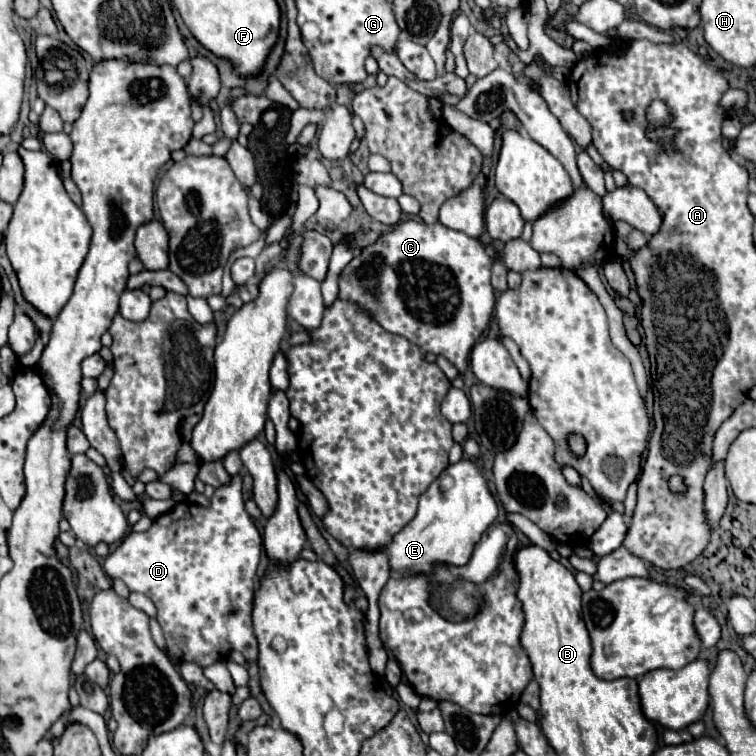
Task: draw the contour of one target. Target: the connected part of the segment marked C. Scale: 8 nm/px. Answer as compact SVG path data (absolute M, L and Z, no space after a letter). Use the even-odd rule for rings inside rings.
M408 219L382 233L376 243L364 247L362 253L342 269L338 277L338 299L358 305L388 333L406 337L422 351L446 357L462 377L468 367L472 347L478 343L492 317L496 297L490 285L490 269L492 259L478 239L468 237L462 231L448 229L440 223L428 225L424 221Z

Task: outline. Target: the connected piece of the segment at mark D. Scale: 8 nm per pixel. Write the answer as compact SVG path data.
M232 477L232 483L230 483L230 485L220 487L220 489L214 491L214 495L212 495L212 499L210 499L210 507L200 507L200 505L186 503L186 501L176 503L176 507L174 507L172 511L168 511L168 513L160 515L158 519L154 519L154 523L152 523L152 527L150 527L148 531L144 531L144 533L132 531L132 533L120 543L120 547L118 547L114 553L110 553L110 555L106 557L106 561L104 561L104 571L106 571L106 575L108 575L110 579L122 579L122 581L128 585L130 591L140 591L140 593L144 593L144 595L148 595L148 597L152 599L152 603L154 603L156 609L158 609L158 617L156 617L156 619L158 619L158 623L160 623L160 627L162 627L162 631L164 631L164 637L166 637L166 645L168 645L170 655L174 655L178 661L192 661L192 663L200 665L202 669L208 667L208 665L212 665L212 663L216 663L216 661L226 659L226 655L228 655L230 651L234 651L234 649L240 651L240 653L246 657L248 663L256 661L256 657L258 657L258 645L256 645L256 637L254 637L254 631L252 631L252 617L250 617L250 613L252 613L254 577L256 577L256 569L258 569L258 561L260 561L260 551L262 551L262 537L260 537L256 525L252 523L250 515L248 515L246 509L244 509L240 485L242 485L242 479L240 479L240 477Z

